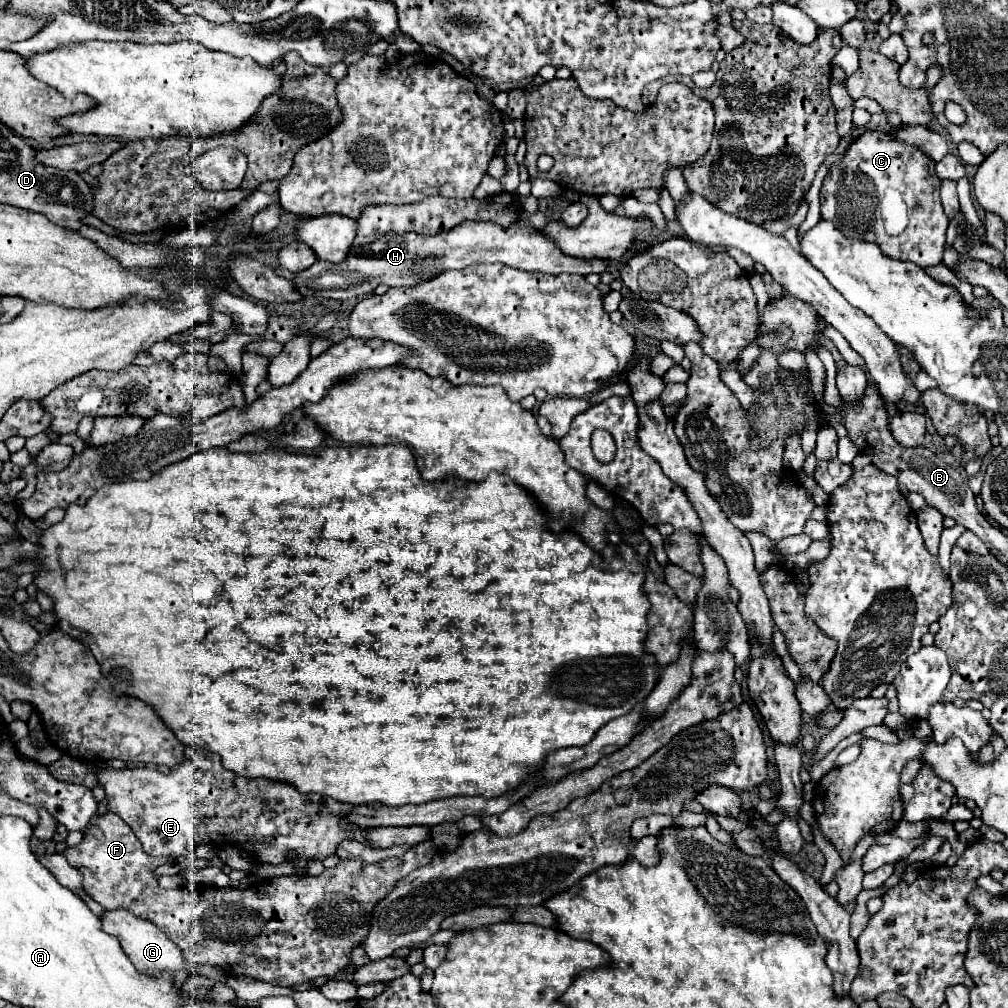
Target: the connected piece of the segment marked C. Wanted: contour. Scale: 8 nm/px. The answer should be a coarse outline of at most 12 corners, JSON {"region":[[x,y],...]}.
{"region":[[866,132],[820,190],[824,220],[922,268],[950,220],[934,160]]}

